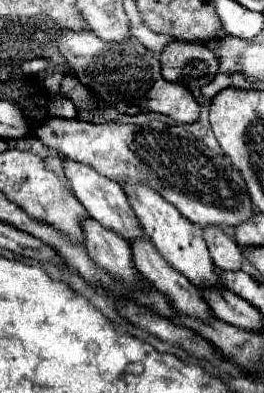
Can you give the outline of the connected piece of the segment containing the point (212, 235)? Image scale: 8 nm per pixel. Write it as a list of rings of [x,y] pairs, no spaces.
[[[207,226],[203,228],[203,238],[207,242],[207,248],[211,250],[213,262],[221,270],[241,270],[243,252],[239,250],[235,234],[231,230],[225,232],[225,228],[221,226]]]

